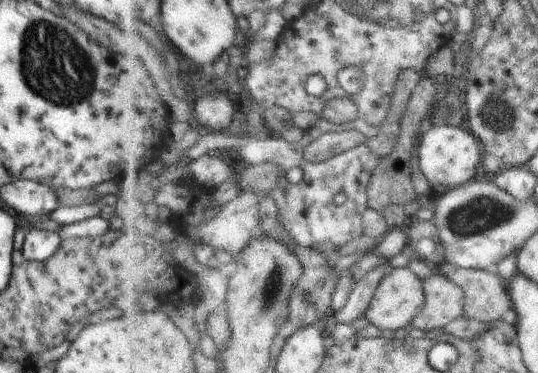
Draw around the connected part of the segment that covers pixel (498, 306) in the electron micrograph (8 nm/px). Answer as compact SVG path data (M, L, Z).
M446 262L437 271L443 273L443 275L466 291L466 316L468 318L482 321L485 325L491 325L493 322L502 320L507 311L515 309L515 301L509 291L509 287L496 270L467 269L451 262Z

